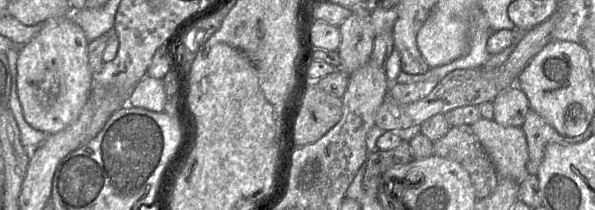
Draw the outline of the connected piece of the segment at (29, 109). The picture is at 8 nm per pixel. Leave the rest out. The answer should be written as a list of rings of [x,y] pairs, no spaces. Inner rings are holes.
[[[54,17],[42,24],[40,31],[21,48],[17,60],[17,92],[26,122],[46,134],[57,133],[74,122],[94,85],[89,67],[88,40],[82,28],[67,17]]]

